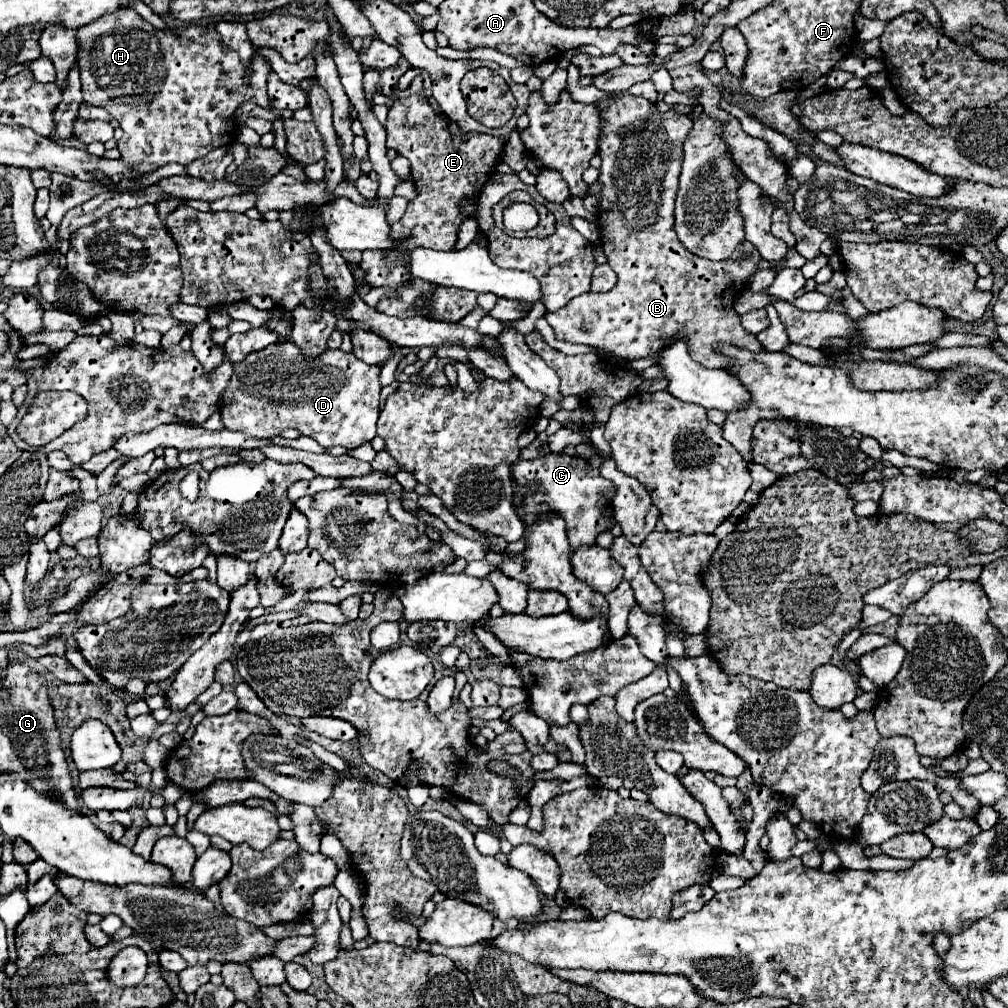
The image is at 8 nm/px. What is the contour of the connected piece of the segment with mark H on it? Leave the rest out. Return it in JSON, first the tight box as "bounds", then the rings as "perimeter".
{"bounds":[77,7,273,175],"perimeter":[[[119,7],[119,11],[103,15],[103,19],[77,29],[77,41],[83,99],[87,105],[107,109],[119,121],[121,129],[125,131],[125,139],[119,139],[117,145],[121,159],[131,165],[133,171],[143,175],[167,163],[187,165],[199,157],[205,157],[217,147],[233,145],[239,133],[233,117],[241,103],[253,101],[259,107],[269,107],[267,79],[273,69],[267,57],[255,51],[251,57],[251,79],[243,81],[245,65],[241,63],[237,51],[225,47],[215,29],[201,27],[199,23],[191,23],[191,29],[183,29],[175,35],[167,29],[155,29],[133,9]]]}

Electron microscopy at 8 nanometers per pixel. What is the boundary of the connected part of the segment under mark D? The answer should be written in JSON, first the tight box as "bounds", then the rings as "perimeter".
{"bounds":[221,341,381,449],"perimeter":[[[293,341],[275,343],[247,355],[247,359],[239,363],[233,363],[233,377],[223,391],[221,421],[231,431],[259,435],[263,439],[273,439],[281,435],[283,429],[291,427],[299,429],[305,437],[315,439],[321,447],[341,445],[345,449],[357,449],[375,437],[381,395],[381,383],[377,381],[379,371],[377,365],[369,365],[341,349],[325,349],[313,359],[303,355]]]}

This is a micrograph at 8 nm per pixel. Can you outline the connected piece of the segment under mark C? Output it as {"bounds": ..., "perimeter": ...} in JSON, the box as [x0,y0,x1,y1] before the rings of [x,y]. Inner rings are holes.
{"bounds":[511,453,615,551],"perimeter":[[[547,453],[543,457],[523,461],[517,459],[511,465],[511,479],[515,485],[529,487],[529,485],[539,485],[533,493],[527,493],[519,519],[529,527],[535,525],[539,515],[545,513],[559,513],[565,519],[565,531],[569,537],[571,551],[579,549],[581,545],[595,545],[595,539],[599,533],[609,531],[615,523],[611,515],[605,515],[603,509],[609,509],[615,497],[615,485],[605,479],[599,469],[593,469],[587,459],[577,457],[577,455],[565,455],[565,453]]]}

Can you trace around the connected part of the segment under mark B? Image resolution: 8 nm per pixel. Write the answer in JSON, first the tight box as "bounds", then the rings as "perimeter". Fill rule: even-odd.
{"bounds":[545,91,761,369],"perimeter":[[[623,91],[623,93],[613,93],[611,99],[605,99],[605,101],[597,101],[595,103],[599,107],[599,113],[603,115],[601,117],[601,137],[599,137],[599,155],[603,159],[603,165],[601,165],[601,175],[599,179],[589,185],[587,193],[597,197],[599,201],[599,227],[601,227],[601,235],[603,235],[603,251],[605,255],[609,257],[609,267],[617,273],[617,285],[609,291],[609,293],[583,293],[575,299],[571,299],[571,303],[567,303],[567,307],[555,311],[555,313],[547,313],[545,319],[549,321],[549,325],[555,329],[555,335],[557,339],[561,341],[569,341],[569,343],[583,343],[583,345],[591,345],[591,347],[597,347],[597,349],[605,349],[609,353],[615,353],[619,355],[621,359],[625,361],[633,361],[633,359],[641,359],[641,357],[649,357],[651,353],[659,351],[659,347],[669,347],[671,343],[675,341],[685,341],[687,347],[689,347],[689,353],[693,355],[693,359],[709,369],[725,369],[727,367],[727,359],[723,359],[723,355],[715,353],[713,345],[715,343],[733,343],[737,347],[743,347],[743,349],[749,349],[749,351],[759,351],[761,345],[757,341],[755,335],[747,335],[747,331],[743,329],[741,325],[741,319],[739,319],[739,313],[733,309],[733,299],[745,289],[749,277],[757,271],[757,263],[761,261],[761,255],[759,251],[755,251],[755,247],[751,247],[749,241],[741,243],[739,245],[739,255],[731,255],[729,259],[725,261],[707,261],[703,257],[695,257],[691,255],[677,239],[675,235],[675,229],[673,229],[673,207],[675,207],[675,191],[679,187],[679,171],[681,171],[681,161],[683,161],[683,139],[687,137],[687,133],[691,131],[691,117],[687,117],[685,113],[679,113],[675,109],[667,109],[667,111],[659,111],[655,103],[643,99],[643,97],[635,97],[631,95],[629,91]],[[665,169],[665,175],[659,183],[659,171]]]}

